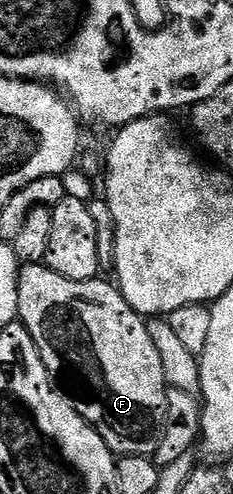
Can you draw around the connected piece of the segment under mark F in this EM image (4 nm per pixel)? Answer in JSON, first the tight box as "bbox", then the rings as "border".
{"bbox":[19,263,166,457],"border":[[[42,263],[40,265],[22,265],[19,275],[19,320],[31,331],[31,339],[35,339],[35,347],[39,347],[43,363],[47,371],[58,382],[74,381],[73,389],[77,393],[68,394],[69,402],[79,411],[79,415],[91,426],[104,441],[109,444],[114,454],[122,457],[153,457],[159,447],[159,439],[165,422],[165,391],[166,383],[163,375],[163,363],[159,360],[159,351],[155,351],[155,343],[151,343],[151,335],[146,318],[137,313],[127,303],[116,284],[94,279],[91,281],[72,281]]]}

